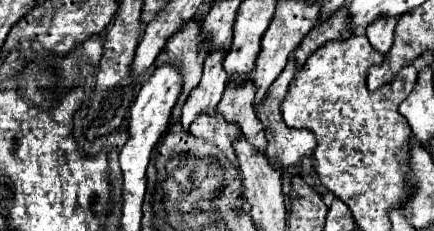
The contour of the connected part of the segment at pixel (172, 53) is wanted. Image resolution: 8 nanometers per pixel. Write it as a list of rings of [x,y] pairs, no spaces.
[[[196,20],[188,22],[178,34],[174,34],[164,50],[160,52],[160,56],[156,58],[156,66],[162,66],[162,64],[174,64],[178,66],[178,72],[184,80],[184,86],[182,86],[182,92],[178,96],[178,102],[172,110],[172,120],[170,124],[176,124],[178,122],[178,116],[180,116],[180,110],[186,102],[186,96],[198,86],[200,82],[200,76],[202,76],[202,64],[204,64],[204,58],[208,56],[206,54],[206,48],[200,48],[200,42],[204,40],[202,36],[202,30],[200,30],[200,24]]]

